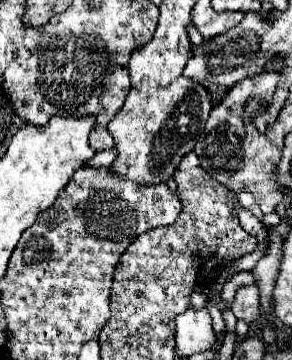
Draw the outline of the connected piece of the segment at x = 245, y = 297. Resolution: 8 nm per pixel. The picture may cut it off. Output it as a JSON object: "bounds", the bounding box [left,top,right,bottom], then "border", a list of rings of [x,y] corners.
{"bounds":[232,286,260,322],"border":[[[240,286],[236,290],[236,298],[232,302],[232,310],[238,320],[252,322],[260,316],[260,302],[258,302],[258,288],[256,286]]]}

